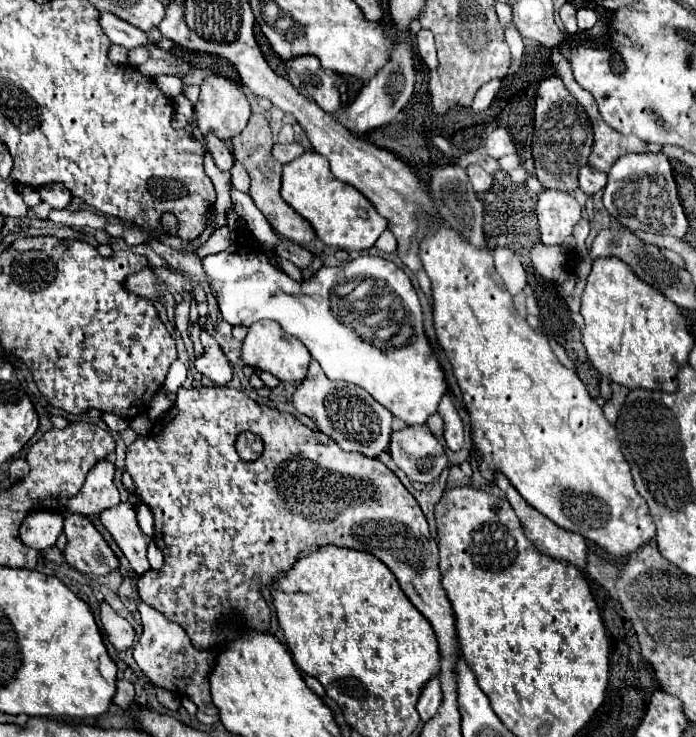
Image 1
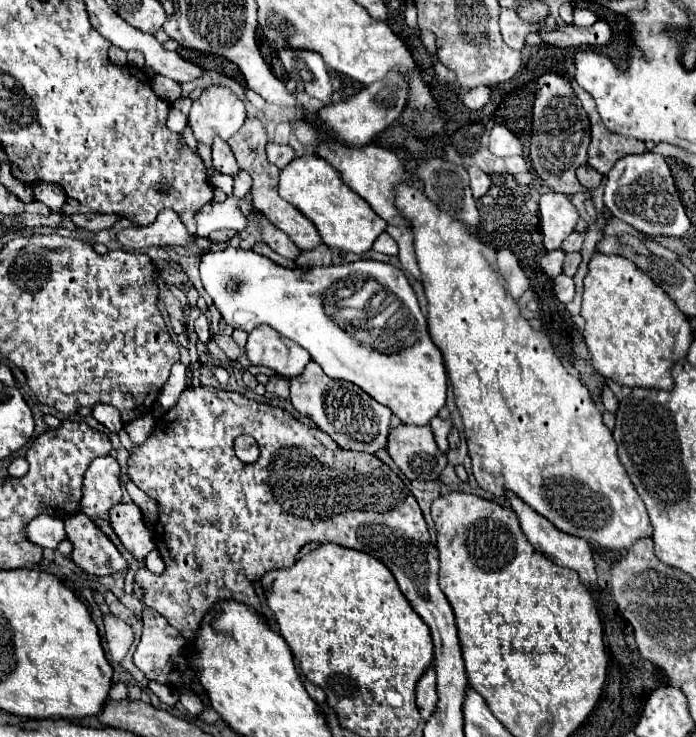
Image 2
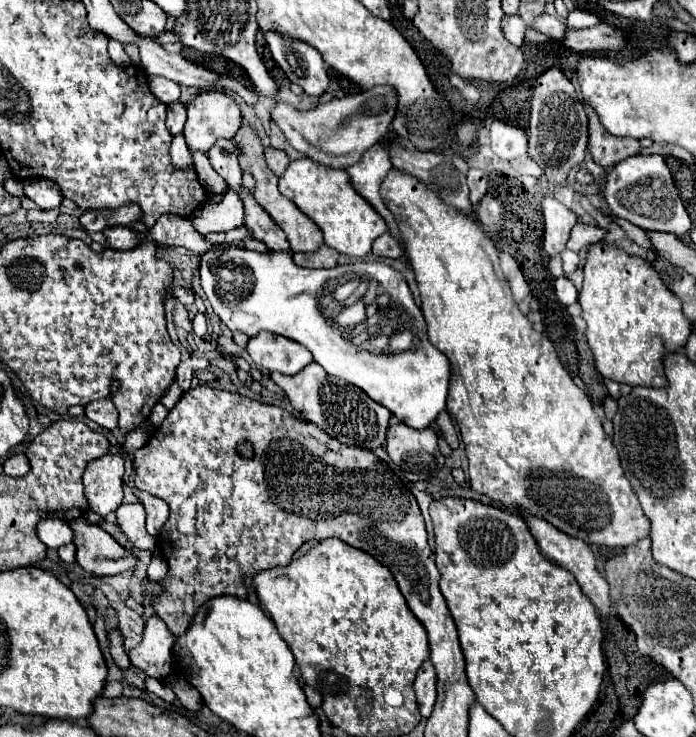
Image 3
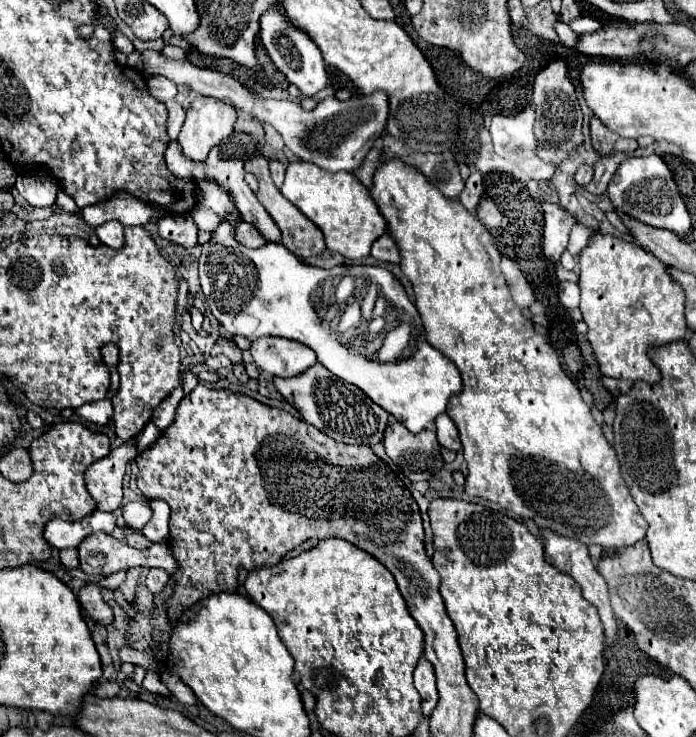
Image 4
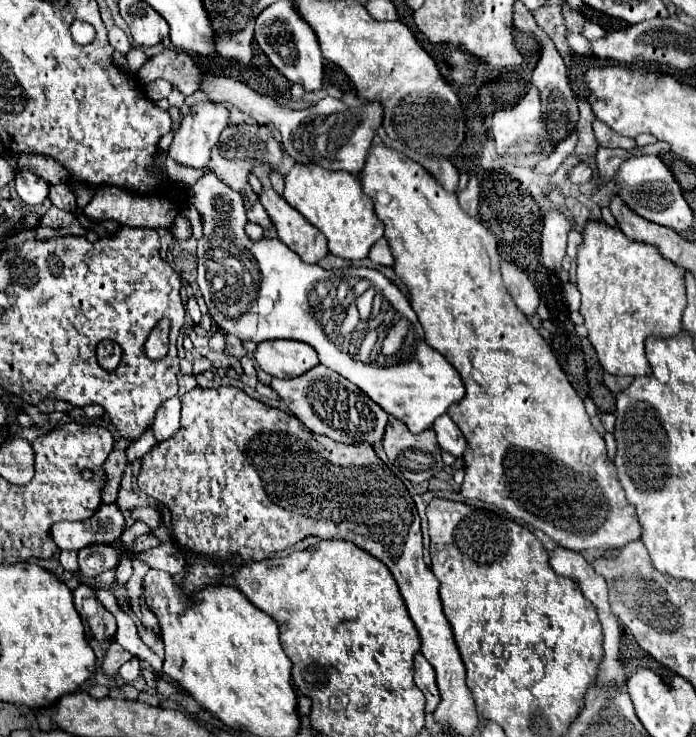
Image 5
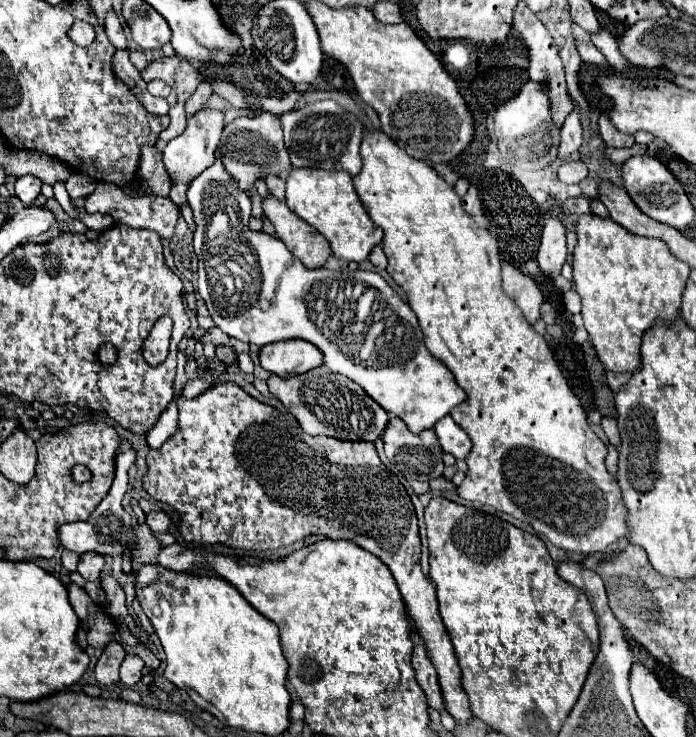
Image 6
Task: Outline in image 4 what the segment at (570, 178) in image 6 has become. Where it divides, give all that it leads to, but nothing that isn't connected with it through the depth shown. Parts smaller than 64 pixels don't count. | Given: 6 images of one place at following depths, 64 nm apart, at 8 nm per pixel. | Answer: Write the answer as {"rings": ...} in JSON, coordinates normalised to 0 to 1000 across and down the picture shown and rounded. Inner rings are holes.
{"rings":[[[836,223],[836,225],[828,231],[825,244],[828,244],[828,250],[842,252],[842,250],[851,244],[851,239],[853,239],[853,228],[851,228],[851,225],[845,225],[845,223]]]}

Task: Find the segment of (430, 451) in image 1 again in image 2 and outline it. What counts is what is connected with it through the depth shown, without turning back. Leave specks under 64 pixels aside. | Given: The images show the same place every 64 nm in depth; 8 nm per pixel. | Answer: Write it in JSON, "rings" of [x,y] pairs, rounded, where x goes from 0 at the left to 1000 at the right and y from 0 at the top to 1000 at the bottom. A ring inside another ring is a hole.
{"rings":[[[575,575],[560,583],[555,611],[586,651],[624,651],[641,632],[618,578]]]}

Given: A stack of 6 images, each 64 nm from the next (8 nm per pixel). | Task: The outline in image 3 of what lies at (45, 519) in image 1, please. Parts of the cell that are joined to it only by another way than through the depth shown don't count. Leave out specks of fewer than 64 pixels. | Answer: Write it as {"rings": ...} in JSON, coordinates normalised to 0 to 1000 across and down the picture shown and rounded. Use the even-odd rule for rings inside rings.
{"rings":[[[66,703],[55,711],[55,730],[69,744],[86,744],[106,735],[106,719],[86,703]]]}

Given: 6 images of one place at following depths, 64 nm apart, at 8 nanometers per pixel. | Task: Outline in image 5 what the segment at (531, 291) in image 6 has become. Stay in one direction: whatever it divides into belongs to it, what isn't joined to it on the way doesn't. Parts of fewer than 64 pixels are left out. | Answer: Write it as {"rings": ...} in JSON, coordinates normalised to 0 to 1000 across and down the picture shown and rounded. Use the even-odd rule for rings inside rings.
{"rings":[[[721,355],[721,377],[724,377],[724,388],[733,396],[741,415],[756,429],[767,429],[770,418],[776,412],[776,399],[770,393],[767,383],[733,355]]]}

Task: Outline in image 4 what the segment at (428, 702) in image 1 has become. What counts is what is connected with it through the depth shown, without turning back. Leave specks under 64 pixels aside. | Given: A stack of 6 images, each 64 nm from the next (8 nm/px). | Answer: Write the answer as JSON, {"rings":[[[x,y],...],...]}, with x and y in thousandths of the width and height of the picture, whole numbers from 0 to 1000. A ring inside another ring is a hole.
{"rings":[[[603,893],[598,909],[595,909],[595,931],[606,944],[606,966],[609,972],[618,972],[624,958],[629,955],[629,939],[626,939],[626,920],[624,906],[615,896]]]}

